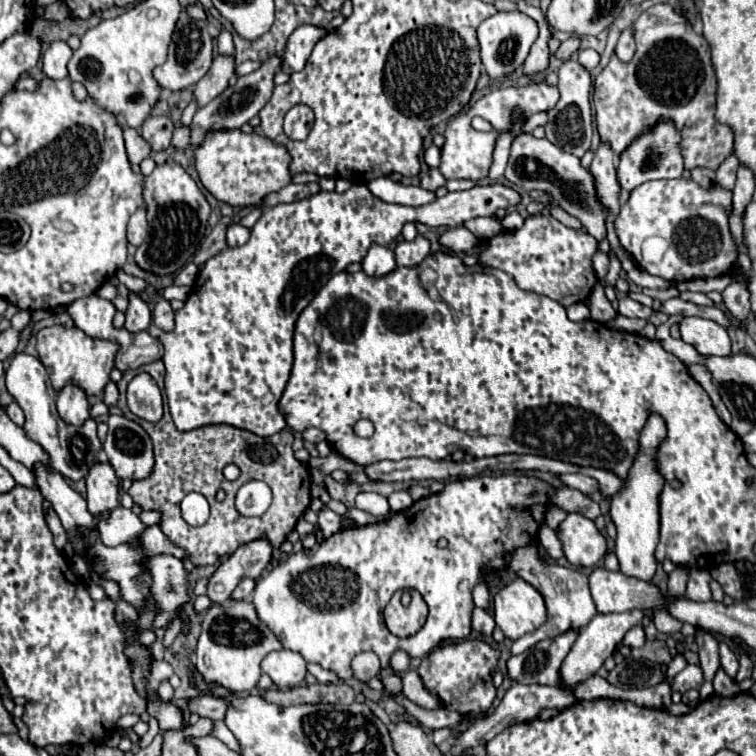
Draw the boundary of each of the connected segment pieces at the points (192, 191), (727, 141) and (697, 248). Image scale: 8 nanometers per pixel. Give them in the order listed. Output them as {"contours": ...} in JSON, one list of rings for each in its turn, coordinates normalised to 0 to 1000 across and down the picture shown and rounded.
{"contours":[[[[231,213],[205,221],[205,226],[192,234],[189,261],[194,271],[197,313],[181,327],[179,348],[189,358],[200,358],[205,364],[231,364],[255,343],[258,332],[263,329],[279,274],[253,231]]],[[[885,4],[866,7],[848,17],[848,22],[837,30],[840,52],[843,52],[843,67],[835,81],[824,83],[813,73],[808,73],[803,89],[790,99],[787,104],[787,120],[784,120],[784,139],[787,139],[787,160],[795,179],[795,187],[803,187],[808,197],[821,205],[840,181],[848,181],[856,176],[856,171],[864,171],[872,157],[885,157],[893,171],[898,171],[901,179],[901,202],[906,210],[906,224],[919,221],[938,221],[948,224],[967,202],[970,202],[970,173],[964,165],[954,165],[946,157],[946,120],[948,120],[948,104],[946,94],[940,89],[940,70],[938,60],[930,46],[922,46],[911,28],[893,17],[893,12]]],[[[885,237],[885,239],[856,239],[835,253],[835,261],[821,274],[813,290],[813,306],[819,311],[827,332],[840,343],[840,348],[861,364],[872,364],[882,372],[911,372],[951,366],[972,353],[975,329],[964,308],[964,279],[967,279],[967,253],[956,247],[930,250],[914,237]]]]}

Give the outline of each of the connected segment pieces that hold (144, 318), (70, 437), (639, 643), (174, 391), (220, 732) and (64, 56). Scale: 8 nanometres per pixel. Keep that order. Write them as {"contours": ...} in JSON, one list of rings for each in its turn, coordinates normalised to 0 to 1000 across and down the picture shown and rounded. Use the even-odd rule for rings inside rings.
{"contours":[[[[171,388],[171,406],[165,411],[165,435],[173,440],[181,438],[192,438],[200,427],[200,411],[197,403],[181,390],[181,388]]],[[[38,467],[17,470],[15,483],[7,491],[7,509],[9,509],[9,517],[17,522],[17,528],[25,533],[25,538],[33,546],[30,567],[44,583],[49,583],[65,599],[67,618],[78,623],[83,631],[91,631],[97,636],[110,634],[118,623],[118,615],[128,610],[128,602],[134,597],[134,583],[128,581],[128,560],[123,554],[115,554],[112,562],[94,565],[78,554],[73,541],[73,515],[67,512],[62,488],[49,472]]],[[[848,827],[837,829],[837,832],[824,843],[824,848],[821,848],[821,853],[829,856],[851,856],[851,851],[853,851],[853,837],[848,837]]],[[[649,242],[591,255],[575,269],[549,276],[509,269],[493,261],[483,245],[464,245],[456,255],[422,253],[406,263],[351,276],[321,327],[303,327],[271,348],[245,406],[231,414],[231,435],[210,446],[218,462],[218,520],[231,565],[237,570],[253,570],[298,560],[343,578],[369,573],[377,565],[377,554],[366,544],[366,533],[388,483],[388,435],[393,417],[443,361],[454,358],[462,348],[478,345],[491,321],[520,321],[538,292],[557,292],[567,300],[604,300],[628,287],[652,287],[657,276],[681,274],[687,266],[689,258],[681,250]]],[[[282,954],[282,972],[284,972],[287,978],[292,978],[303,991],[308,991],[308,993],[319,993],[319,988],[316,988],[311,972],[300,964],[298,954]]],[[[83,54],[67,57],[56,73],[57,95],[62,102],[73,106],[89,102],[89,83],[95,73],[97,66],[89,62],[89,57],[83,57]],[[70,60],[73,60],[73,62],[70,62]],[[65,75],[67,75],[67,78],[65,78]],[[73,94],[75,94],[75,97],[73,97]]]]}

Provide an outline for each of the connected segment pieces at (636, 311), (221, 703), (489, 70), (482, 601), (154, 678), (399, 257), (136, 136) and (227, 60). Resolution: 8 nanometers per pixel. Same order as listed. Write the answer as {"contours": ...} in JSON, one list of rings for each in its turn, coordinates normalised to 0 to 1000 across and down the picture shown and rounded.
{"contours":[[[[829,390],[819,396],[819,406],[816,406],[816,411],[819,411],[821,417],[827,417],[827,419],[848,419],[848,422],[858,422],[861,414],[864,414],[861,406],[853,406],[853,403],[837,398],[837,396],[829,393]]],[[[263,919],[253,933],[253,943],[261,943],[266,948],[274,951],[298,951],[298,940],[300,940],[300,925],[292,922],[279,922],[279,919]]],[[[660,15],[657,20],[642,25],[634,33],[634,60],[636,60],[636,83],[639,83],[639,94],[644,97],[644,102],[657,107],[657,104],[668,104],[671,99],[684,94],[692,86],[692,81],[710,49],[713,49],[710,30],[689,15],[679,15],[679,17]]],[[[634,771],[628,779],[626,779],[626,792],[628,792],[628,800],[636,803],[636,806],[644,806],[647,803],[647,782],[639,771]]],[[[202,874],[200,877],[200,896],[197,896],[197,914],[205,917],[210,903],[216,898],[224,898],[226,893],[229,893],[229,885],[226,885],[226,880],[221,874]]],[[[552,311],[546,319],[528,319],[520,335],[528,353],[549,353],[567,337],[567,319]]],[[[160,165],[163,171],[163,184],[165,184],[165,197],[168,197],[168,208],[173,218],[184,218],[189,210],[202,205],[200,192],[194,192],[194,187],[187,181],[187,176],[181,171],[173,171],[168,165]]],[[[290,73],[287,78],[282,78],[282,86],[274,94],[274,99],[263,104],[263,110],[258,112],[258,136],[269,142],[276,134],[282,134],[290,123],[295,123],[300,118],[303,102],[308,99],[308,91],[311,91],[308,75]]]]}

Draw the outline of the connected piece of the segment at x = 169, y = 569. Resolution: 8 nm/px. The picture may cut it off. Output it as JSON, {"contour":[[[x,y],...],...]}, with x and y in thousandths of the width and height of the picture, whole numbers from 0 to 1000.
{"contour":[[[205,734],[205,737],[192,737],[189,739],[189,750],[194,753],[200,771],[197,771],[197,798],[202,803],[202,832],[218,832],[224,829],[231,819],[239,821],[239,827],[250,827],[250,813],[247,808],[239,808],[247,798],[253,798],[253,771],[250,771],[250,758],[242,747],[239,739],[226,737],[226,734]]]}

